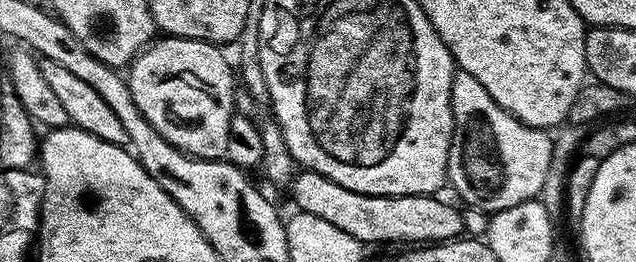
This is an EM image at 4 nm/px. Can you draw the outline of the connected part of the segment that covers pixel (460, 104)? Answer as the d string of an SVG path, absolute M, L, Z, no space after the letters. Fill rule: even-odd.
M462 70L451 77L451 109L455 129L449 146L447 178L456 194L486 214L536 199L548 173L552 137L542 128L522 124L493 102L489 90L477 78Z

